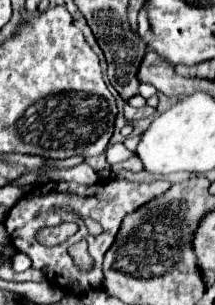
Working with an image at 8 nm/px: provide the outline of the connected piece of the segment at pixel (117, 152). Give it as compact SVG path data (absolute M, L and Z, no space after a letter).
M122 143L110 145L110 147L106 149L106 161L108 161L110 165L114 165L114 163L118 163L118 161L124 161L124 159L128 159L130 155L134 155L134 153L128 151Z

